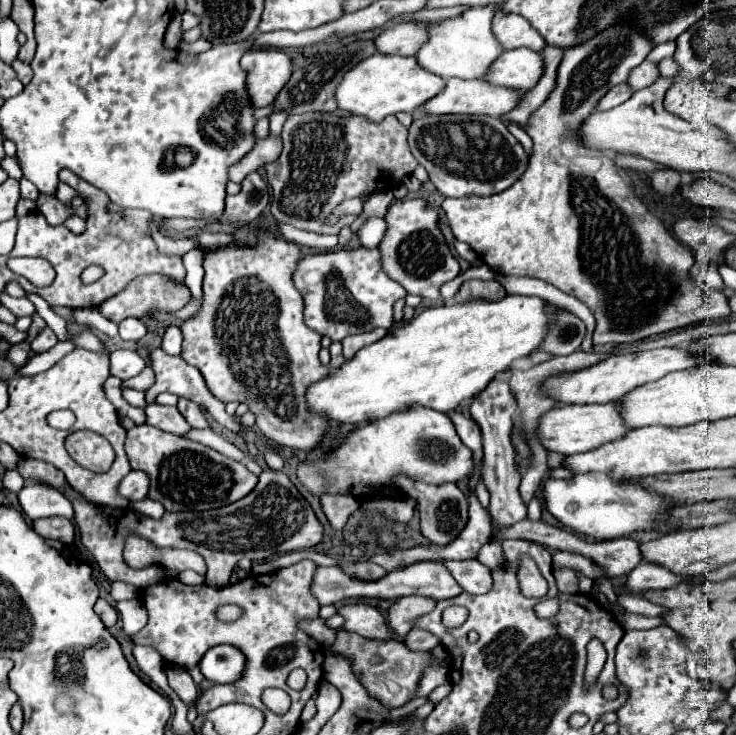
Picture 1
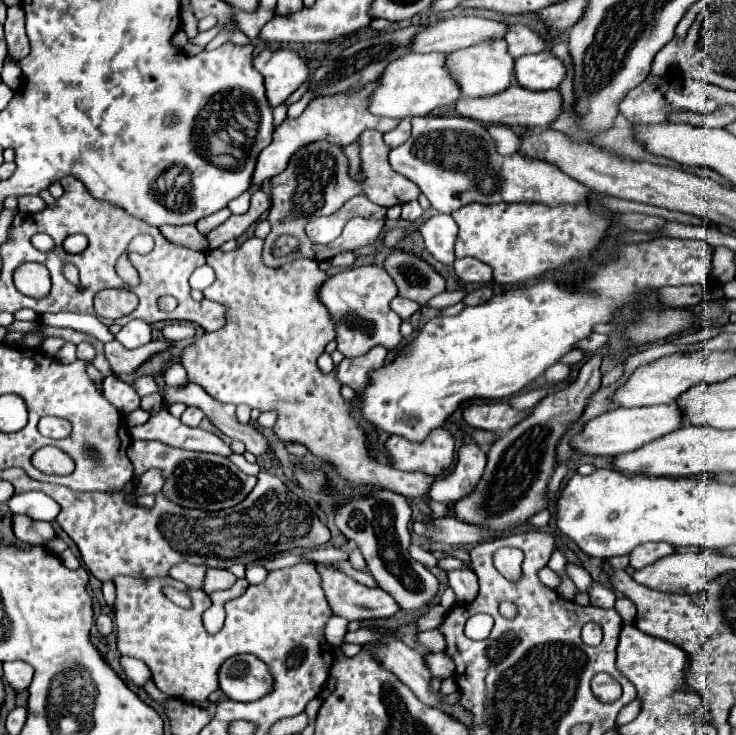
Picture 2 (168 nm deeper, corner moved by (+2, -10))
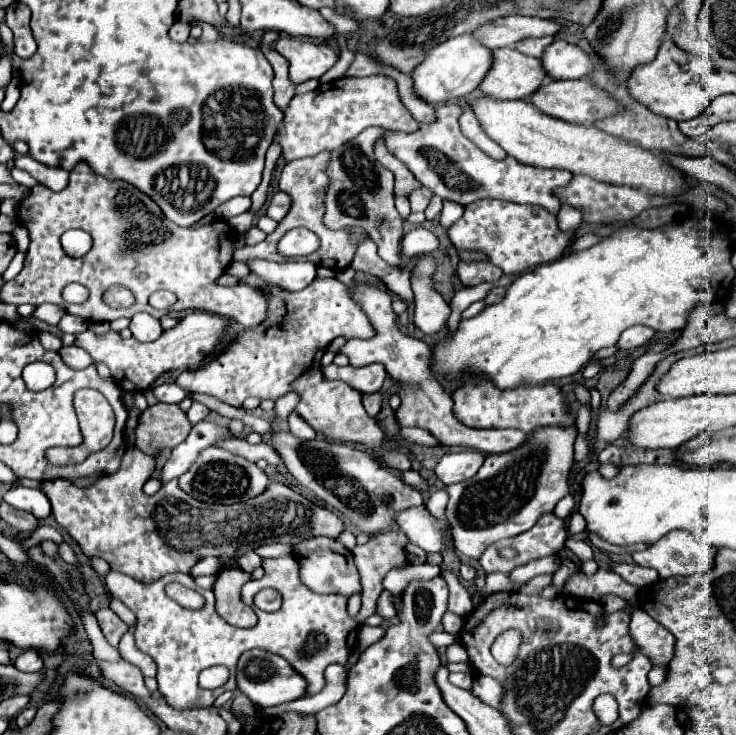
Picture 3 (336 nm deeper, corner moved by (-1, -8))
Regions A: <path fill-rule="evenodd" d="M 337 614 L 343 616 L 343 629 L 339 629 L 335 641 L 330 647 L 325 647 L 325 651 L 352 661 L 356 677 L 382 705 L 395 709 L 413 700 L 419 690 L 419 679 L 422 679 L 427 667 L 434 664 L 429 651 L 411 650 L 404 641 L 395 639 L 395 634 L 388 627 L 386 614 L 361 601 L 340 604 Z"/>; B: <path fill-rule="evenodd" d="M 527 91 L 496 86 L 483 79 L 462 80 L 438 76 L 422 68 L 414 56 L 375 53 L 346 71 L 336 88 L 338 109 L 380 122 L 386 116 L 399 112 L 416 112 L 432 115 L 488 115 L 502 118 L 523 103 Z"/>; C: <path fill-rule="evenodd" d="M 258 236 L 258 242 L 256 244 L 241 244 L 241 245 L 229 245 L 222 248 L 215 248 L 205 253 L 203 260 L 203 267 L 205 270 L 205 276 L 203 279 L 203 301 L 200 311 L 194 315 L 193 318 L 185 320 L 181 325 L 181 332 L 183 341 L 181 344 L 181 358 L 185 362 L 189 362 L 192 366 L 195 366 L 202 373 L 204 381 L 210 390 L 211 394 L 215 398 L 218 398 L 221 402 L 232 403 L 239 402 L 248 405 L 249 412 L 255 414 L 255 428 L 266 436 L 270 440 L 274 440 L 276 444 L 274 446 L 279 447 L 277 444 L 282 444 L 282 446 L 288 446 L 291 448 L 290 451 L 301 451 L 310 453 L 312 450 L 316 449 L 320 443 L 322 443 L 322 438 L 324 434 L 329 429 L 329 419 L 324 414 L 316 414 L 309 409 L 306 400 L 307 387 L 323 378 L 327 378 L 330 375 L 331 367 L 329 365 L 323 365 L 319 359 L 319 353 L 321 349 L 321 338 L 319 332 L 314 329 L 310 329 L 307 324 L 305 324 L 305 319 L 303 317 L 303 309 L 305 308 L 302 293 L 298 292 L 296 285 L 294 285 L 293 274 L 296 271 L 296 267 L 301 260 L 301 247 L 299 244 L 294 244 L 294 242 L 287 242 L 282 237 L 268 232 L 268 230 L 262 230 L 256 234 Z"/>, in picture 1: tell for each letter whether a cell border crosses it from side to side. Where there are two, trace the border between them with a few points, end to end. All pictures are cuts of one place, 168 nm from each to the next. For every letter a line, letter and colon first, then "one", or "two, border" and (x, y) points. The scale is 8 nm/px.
A: two, border (343, 629), (353, 631), (370, 639), (394, 639)
B: two, border (447, 79), (445, 85), (428, 99), (418, 111)
C: one

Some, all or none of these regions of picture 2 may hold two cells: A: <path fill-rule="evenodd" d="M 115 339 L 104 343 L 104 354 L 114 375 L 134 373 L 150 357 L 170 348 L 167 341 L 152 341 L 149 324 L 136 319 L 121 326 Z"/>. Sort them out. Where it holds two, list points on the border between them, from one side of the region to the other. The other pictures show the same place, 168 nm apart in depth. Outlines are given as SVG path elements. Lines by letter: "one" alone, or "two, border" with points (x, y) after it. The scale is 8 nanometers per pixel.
A: two, border (115, 339), (129, 348), (139, 347), (151, 341)

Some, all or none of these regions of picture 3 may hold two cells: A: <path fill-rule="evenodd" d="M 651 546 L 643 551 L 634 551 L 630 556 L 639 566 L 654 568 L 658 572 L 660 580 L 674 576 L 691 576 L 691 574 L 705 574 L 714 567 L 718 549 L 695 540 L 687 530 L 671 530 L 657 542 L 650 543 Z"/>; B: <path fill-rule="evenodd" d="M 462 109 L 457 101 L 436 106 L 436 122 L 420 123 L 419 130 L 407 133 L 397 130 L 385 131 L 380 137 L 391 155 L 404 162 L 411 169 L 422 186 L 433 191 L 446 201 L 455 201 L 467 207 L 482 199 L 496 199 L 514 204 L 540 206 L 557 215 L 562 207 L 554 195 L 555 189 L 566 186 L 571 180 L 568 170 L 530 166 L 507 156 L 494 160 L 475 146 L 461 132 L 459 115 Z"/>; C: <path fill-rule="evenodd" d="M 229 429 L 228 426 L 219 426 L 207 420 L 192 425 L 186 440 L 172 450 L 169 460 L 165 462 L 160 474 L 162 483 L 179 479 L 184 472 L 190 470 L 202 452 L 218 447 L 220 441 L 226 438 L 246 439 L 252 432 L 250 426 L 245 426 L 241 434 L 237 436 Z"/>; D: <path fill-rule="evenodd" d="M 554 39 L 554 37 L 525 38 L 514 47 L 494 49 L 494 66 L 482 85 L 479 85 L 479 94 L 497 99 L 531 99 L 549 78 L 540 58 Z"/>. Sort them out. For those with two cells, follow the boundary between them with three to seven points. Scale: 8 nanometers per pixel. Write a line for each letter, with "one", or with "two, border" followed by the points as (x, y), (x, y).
A: one
B: one
C: one
D: two, border (514, 46), (526, 55), (539, 58)

